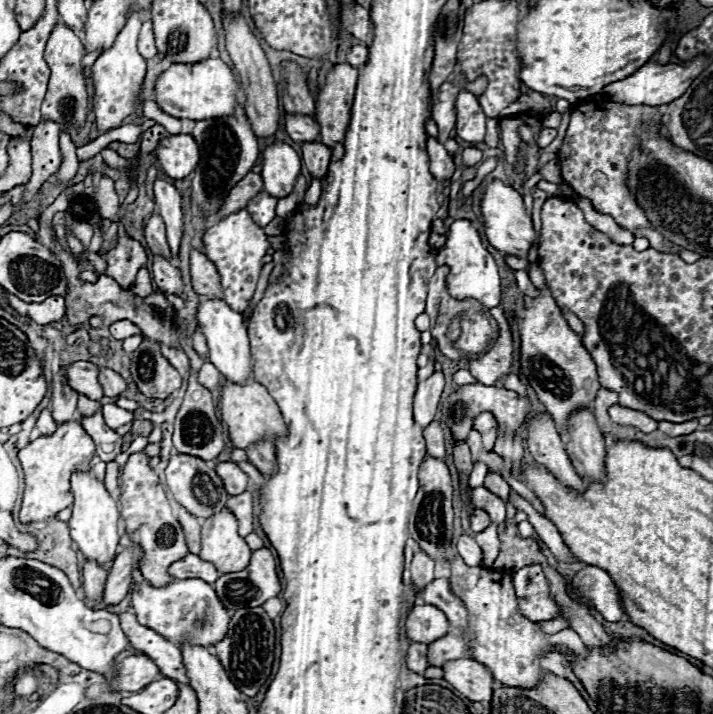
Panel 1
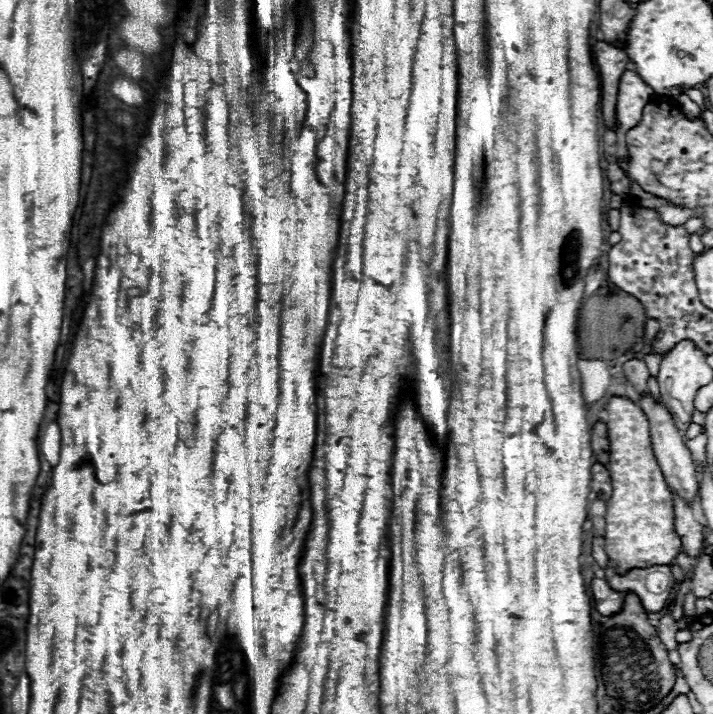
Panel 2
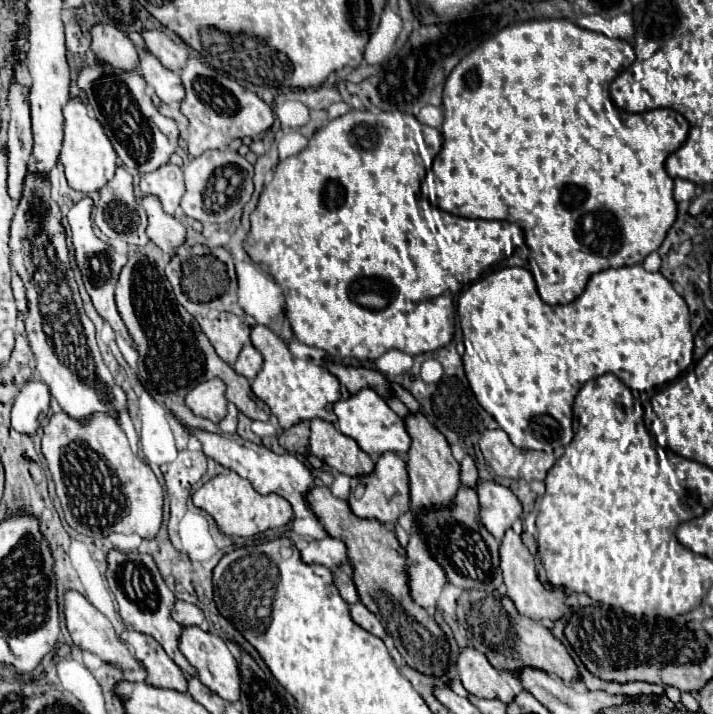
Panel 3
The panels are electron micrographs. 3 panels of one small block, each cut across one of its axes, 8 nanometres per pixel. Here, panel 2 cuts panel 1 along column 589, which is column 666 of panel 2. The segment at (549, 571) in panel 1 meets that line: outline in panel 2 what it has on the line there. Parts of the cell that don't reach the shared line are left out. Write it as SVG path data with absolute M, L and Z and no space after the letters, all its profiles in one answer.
M672 606L666 610L666 614L658 620L658 626L656 626L658 638L666 644L666 648L668 648L668 650L672 650L672 648L676 648L676 646L678 646L678 642L674 640L674 634L676 634L676 630L680 628L680 626L674 622L674 618L672 618L670 610L672 610Z

